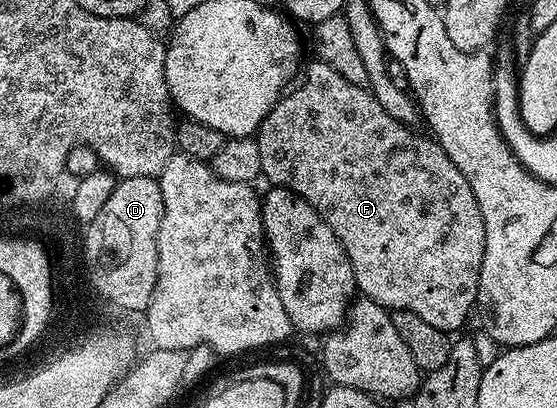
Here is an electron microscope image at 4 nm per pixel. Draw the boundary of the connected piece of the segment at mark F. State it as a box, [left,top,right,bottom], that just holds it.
[254,60,484,332]

